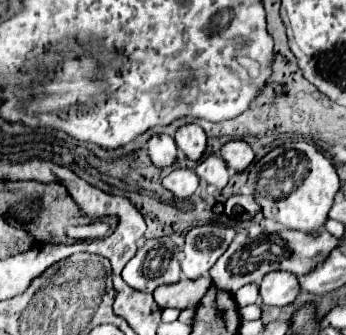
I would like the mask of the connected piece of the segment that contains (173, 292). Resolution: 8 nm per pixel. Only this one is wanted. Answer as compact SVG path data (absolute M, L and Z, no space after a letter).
M202 276L196 280L180 280L176 284L160 286L154 290L154 300L160 308L198 308L200 300L212 286L210 276Z

